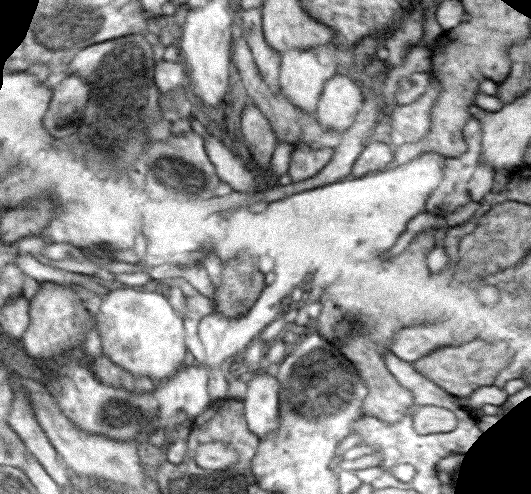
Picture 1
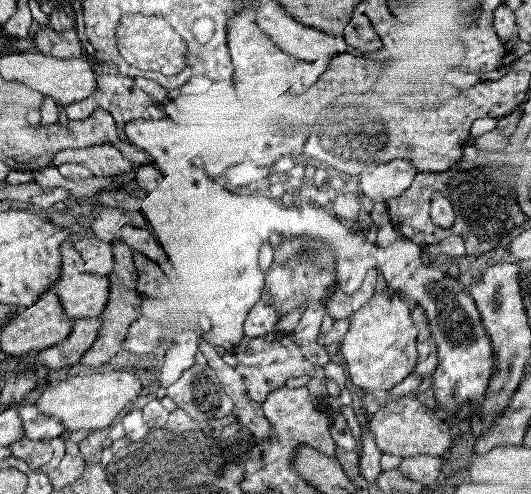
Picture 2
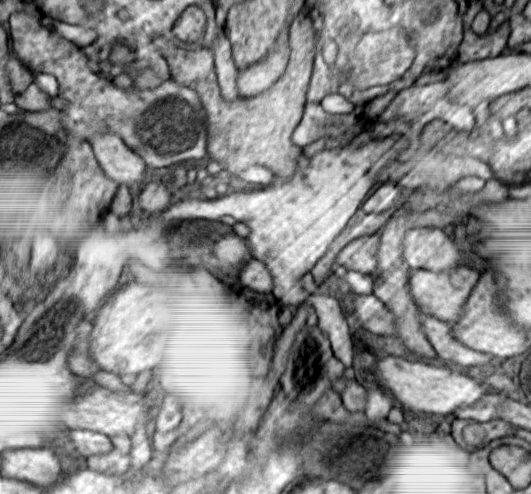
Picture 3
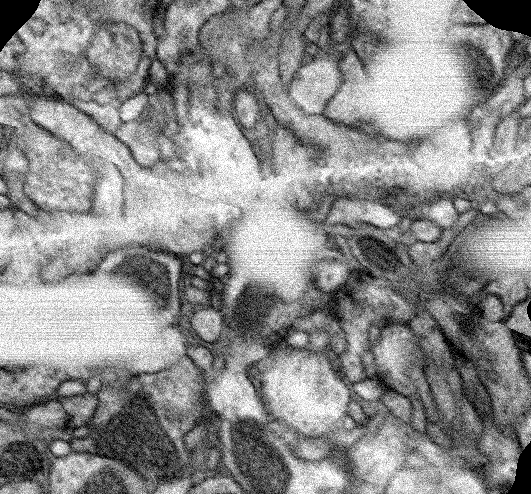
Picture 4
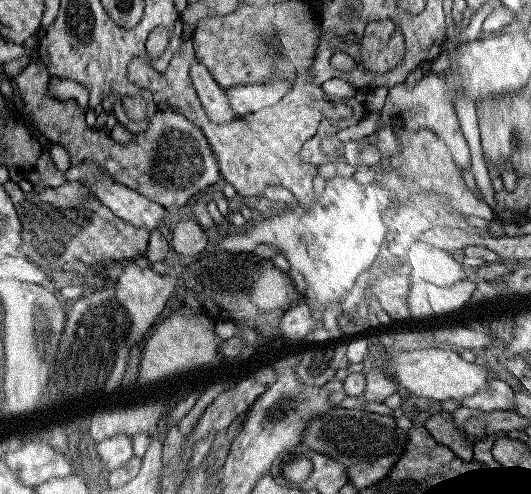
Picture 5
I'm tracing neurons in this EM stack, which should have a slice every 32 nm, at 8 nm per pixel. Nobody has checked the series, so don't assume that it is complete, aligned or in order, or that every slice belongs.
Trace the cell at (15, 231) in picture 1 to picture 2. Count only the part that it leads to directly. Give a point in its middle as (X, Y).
(321, 471)

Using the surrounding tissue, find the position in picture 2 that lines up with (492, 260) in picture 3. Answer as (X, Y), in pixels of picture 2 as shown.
(57, 229)

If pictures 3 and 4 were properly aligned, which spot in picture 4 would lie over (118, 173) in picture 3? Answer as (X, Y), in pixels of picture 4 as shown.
(176, 353)

